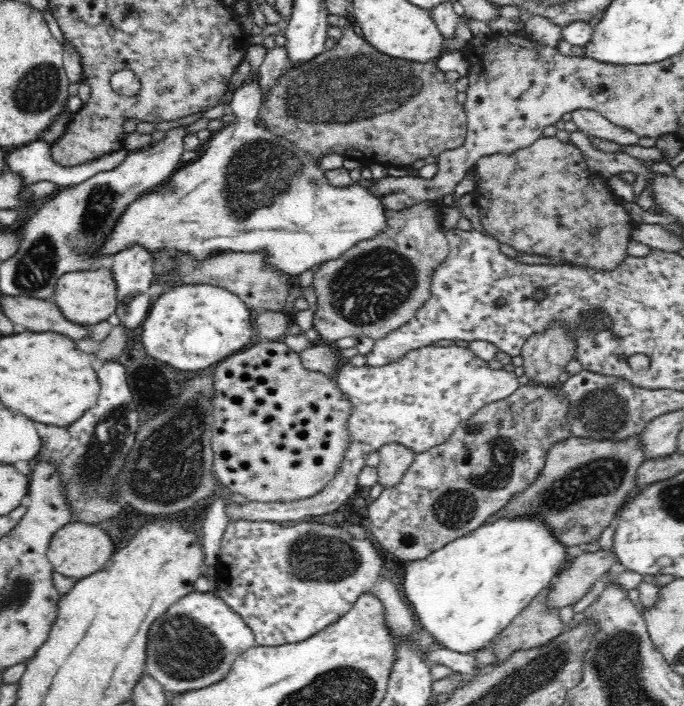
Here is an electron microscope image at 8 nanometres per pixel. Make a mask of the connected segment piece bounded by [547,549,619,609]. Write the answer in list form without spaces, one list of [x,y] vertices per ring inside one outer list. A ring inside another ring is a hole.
[[[600,549],[594,553],[580,553],[574,557],[568,570],[554,581],[547,594],[550,609],[562,609],[578,603],[591,586],[608,574],[619,560],[614,552]]]

